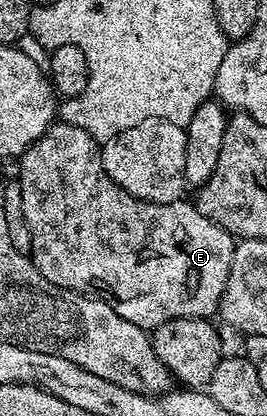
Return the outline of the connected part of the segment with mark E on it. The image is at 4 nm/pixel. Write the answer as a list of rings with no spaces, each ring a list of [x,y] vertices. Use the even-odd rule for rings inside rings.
[[[53,124],[20,155],[18,205],[30,232],[32,263],[50,284],[106,300],[122,320],[130,320],[146,332],[179,318],[211,319],[219,311],[230,272],[232,235],[217,222],[206,220],[191,201],[158,204],[130,196],[110,180],[100,152],[97,139],[82,128]]]

